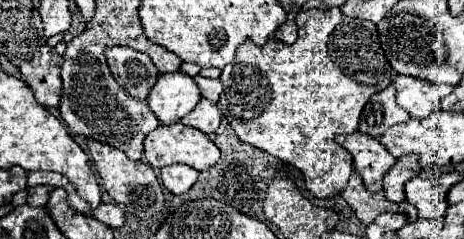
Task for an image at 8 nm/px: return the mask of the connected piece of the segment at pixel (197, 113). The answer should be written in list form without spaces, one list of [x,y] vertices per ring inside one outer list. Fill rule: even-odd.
[[[201,98],[201,102],[195,106],[195,110],[189,112],[187,116],[183,116],[181,122],[185,126],[193,126],[205,134],[215,134],[221,124],[221,112],[215,102]]]

